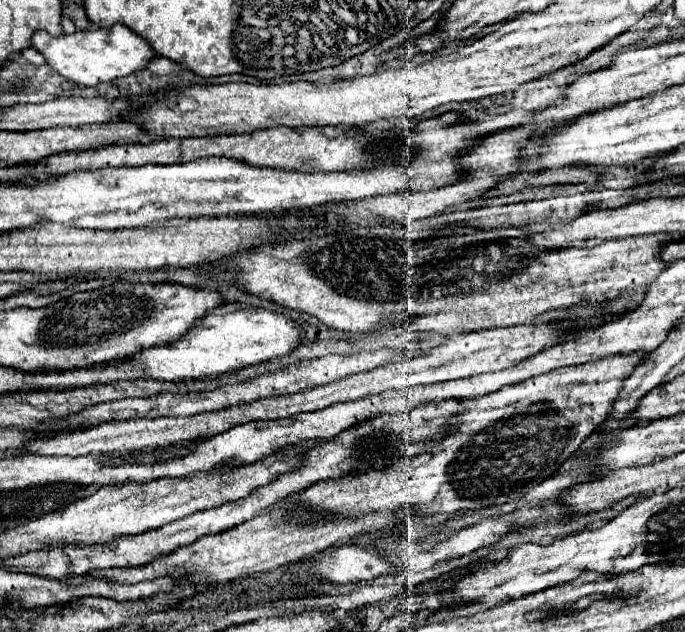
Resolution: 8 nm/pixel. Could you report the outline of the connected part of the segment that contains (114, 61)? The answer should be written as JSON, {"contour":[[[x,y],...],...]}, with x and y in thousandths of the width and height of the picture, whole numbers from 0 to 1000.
{"contour":[[[168,36],[159,46],[127,46],[109,49],[104,55],[92,52],[86,59],[77,59],[69,49],[51,49],[45,55],[45,71],[69,93],[69,103],[77,112],[127,138],[139,138],[150,128],[165,128],[200,109],[212,109],[215,100],[226,90],[226,81],[218,78],[215,65],[203,62],[188,43],[177,36]]]}

